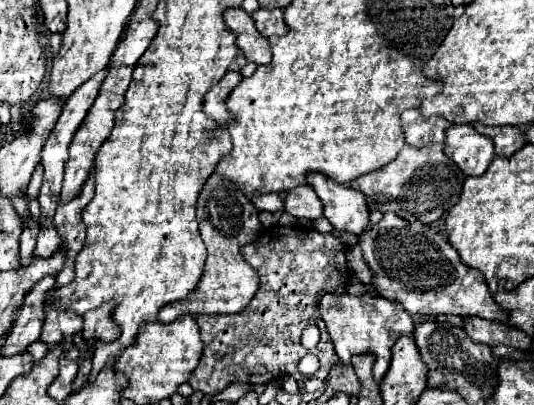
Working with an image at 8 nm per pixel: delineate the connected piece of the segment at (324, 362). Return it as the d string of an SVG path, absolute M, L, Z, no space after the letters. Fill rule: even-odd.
M322 328L322 338L320 338L320 342L318 342L318 346L316 346L312 352L314 352L314 354L318 356L318 360L320 360L320 370L318 370L314 376L320 378L320 380L324 380L324 378L328 376L332 364L338 362L336 352L334 352L334 346L332 346L332 342L330 342L330 336L324 332L324 328Z

